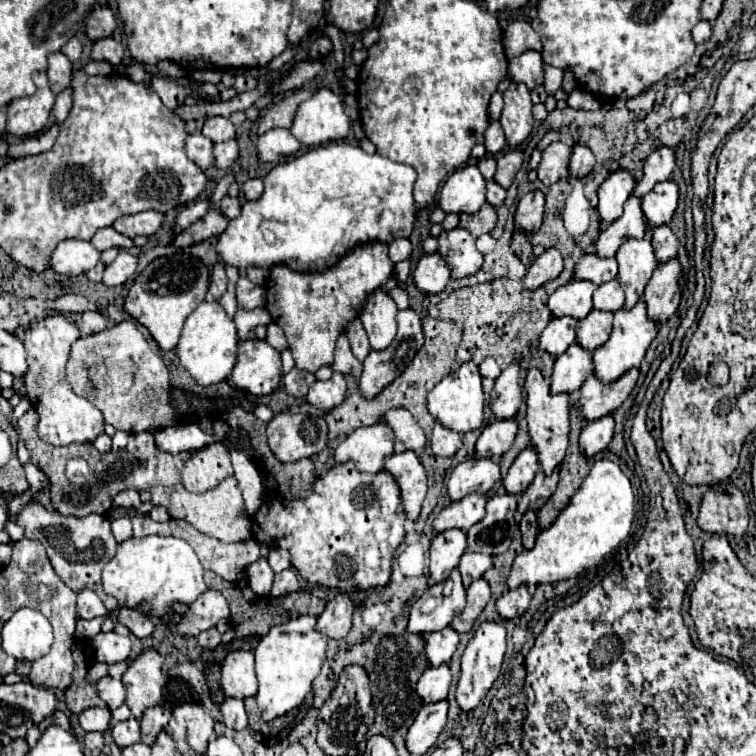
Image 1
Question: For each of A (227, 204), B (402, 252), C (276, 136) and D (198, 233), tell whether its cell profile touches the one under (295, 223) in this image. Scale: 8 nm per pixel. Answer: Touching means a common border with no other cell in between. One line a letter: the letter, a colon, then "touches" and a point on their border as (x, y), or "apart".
A: touches (237, 215)
B: touches (399, 237)
C: touches (281, 161)
D: touches (224, 228)

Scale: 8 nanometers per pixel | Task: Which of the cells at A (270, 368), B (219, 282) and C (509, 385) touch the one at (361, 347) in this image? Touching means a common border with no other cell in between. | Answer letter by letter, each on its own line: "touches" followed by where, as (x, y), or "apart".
A: apart
B: apart
C: apart

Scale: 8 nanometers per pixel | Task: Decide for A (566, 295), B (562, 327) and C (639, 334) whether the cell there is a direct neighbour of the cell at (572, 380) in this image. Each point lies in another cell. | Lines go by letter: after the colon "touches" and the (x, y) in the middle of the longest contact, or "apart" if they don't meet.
A: apart
B: touches (565, 349)
C: touches (591, 361)

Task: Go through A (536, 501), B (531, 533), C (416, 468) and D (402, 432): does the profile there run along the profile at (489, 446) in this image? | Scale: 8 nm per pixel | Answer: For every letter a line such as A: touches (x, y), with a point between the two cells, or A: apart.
A: apart
B: apart
C: apart
D: apart

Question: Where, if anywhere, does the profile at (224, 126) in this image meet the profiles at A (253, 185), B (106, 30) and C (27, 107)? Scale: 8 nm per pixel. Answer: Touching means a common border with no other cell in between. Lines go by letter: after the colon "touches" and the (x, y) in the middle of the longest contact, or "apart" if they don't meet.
A: apart
B: apart
C: apart

